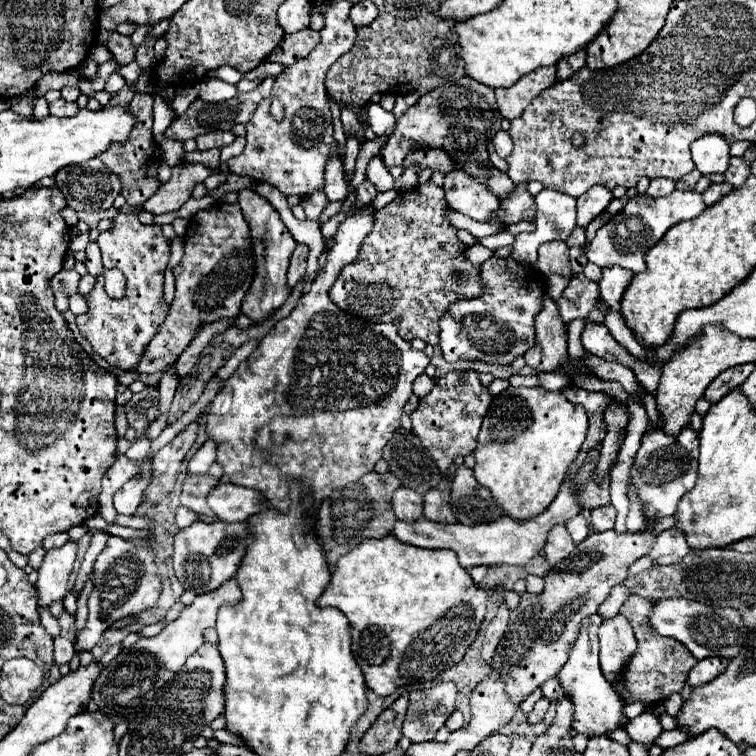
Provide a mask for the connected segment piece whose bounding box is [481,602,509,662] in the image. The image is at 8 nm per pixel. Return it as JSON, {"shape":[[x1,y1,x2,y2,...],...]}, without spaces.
{"shape":[[503,602,503,604,499,606,497,616,491,620,491,624,489,624,487,632,485,632,485,642,483,642,483,652,481,652,481,656,485,658,485,662,491,662,493,652,495,652,495,648,497,648,503,632,507,630,507,620,509,620,509,608,507,608,507,604]]}

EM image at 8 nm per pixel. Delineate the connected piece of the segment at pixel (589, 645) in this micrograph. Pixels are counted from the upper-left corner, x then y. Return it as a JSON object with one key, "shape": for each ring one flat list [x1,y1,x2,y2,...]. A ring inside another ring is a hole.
{"shape":[[599,614,589,616,581,624,579,638,575,640,569,660,559,670,559,678,563,684,563,690,571,696,575,702,575,716,573,716,573,728,575,732,581,732,585,736,603,736,623,726,625,714,623,714,623,700,617,696,617,692,611,688,611,684,605,680,601,668,599,668,599,636,597,630,601,626,603,618]]}

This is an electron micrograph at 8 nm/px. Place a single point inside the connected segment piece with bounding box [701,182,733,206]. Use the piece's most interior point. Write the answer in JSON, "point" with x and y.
{"point":[715,192]}

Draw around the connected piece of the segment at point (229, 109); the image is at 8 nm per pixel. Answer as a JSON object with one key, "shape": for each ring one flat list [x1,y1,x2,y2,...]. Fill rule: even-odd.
{"shape":[[267,76,255,90,251,92,239,92,239,96,231,98,231,100,225,100,225,102,219,102,219,104,207,104,203,100,195,100,189,110,183,114,183,116,177,116,171,126,165,130,165,138,171,138,171,140,189,140,189,138,197,138,199,134,203,132,211,132,211,130,231,130,233,124,247,124,247,120,251,120,257,104,271,96,271,88,273,88,273,82,275,78,273,76]]}

